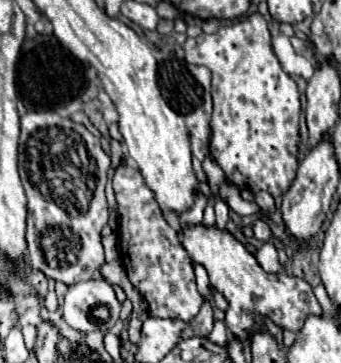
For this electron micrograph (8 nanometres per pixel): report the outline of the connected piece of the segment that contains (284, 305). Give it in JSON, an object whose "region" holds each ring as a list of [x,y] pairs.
{"region":[[[197,225],[193,229],[185,229],[181,243],[185,251],[191,255],[191,259],[195,263],[201,263],[207,269],[211,285],[227,299],[229,309],[225,321],[227,321],[227,329],[235,337],[243,339],[247,329],[255,323],[257,315],[269,317],[275,325],[289,331],[299,331],[309,315],[323,315],[323,309],[307,281],[283,273],[275,273],[275,275],[265,273],[257,265],[255,257],[247,253],[247,249],[227,231],[219,231],[217,227]]]}

